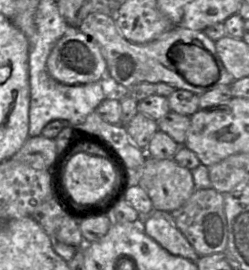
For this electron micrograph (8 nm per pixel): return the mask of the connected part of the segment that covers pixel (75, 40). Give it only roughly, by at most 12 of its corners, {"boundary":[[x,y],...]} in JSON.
{"boundary":[[72,27],[46,68],[66,85],[107,74],[99,46]]}

